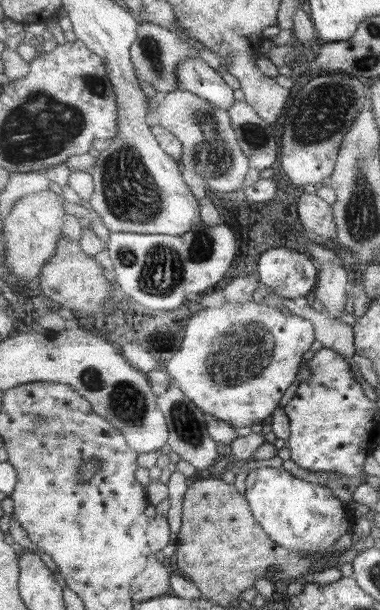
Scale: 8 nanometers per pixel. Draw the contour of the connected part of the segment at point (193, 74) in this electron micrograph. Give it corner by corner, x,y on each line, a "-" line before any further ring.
199,56
182,61
177,72
180,89
196,93
211,105
226,111
237,103
234,89
226,83
221,71
212,69

